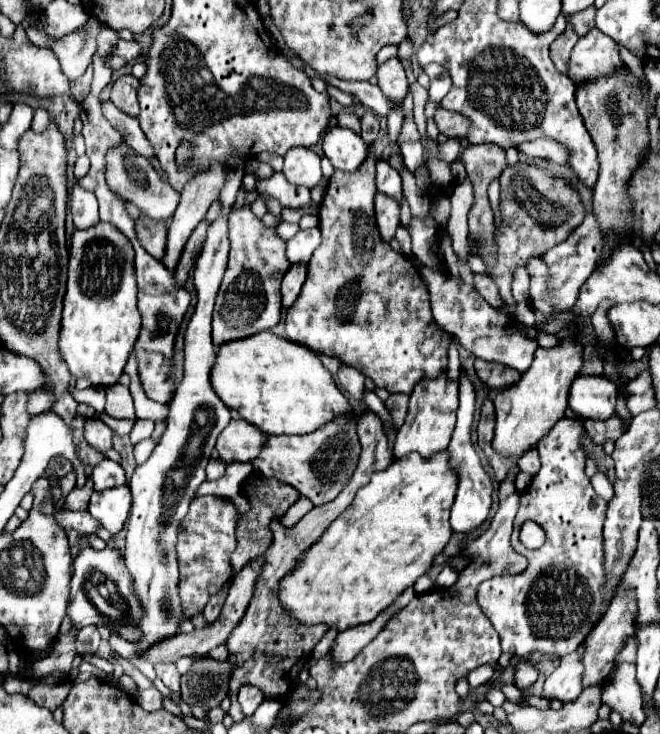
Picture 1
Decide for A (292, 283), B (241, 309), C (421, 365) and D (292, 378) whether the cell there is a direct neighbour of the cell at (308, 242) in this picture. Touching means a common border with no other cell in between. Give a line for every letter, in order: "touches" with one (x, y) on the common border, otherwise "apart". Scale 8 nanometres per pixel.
A: touches (298, 262)
B: touches (286, 255)
C: touches (317, 246)
D: apart

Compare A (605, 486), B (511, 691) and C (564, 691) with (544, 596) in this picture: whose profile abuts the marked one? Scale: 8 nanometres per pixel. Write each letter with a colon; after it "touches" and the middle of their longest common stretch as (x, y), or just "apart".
A: touches (595, 492)
B: apart
C: touches (571, 652)

